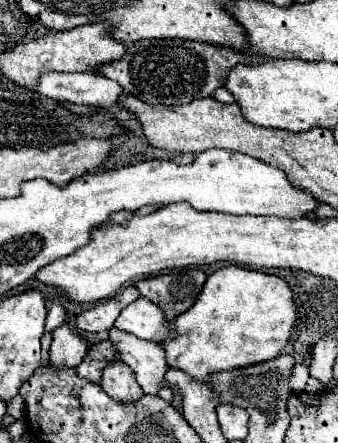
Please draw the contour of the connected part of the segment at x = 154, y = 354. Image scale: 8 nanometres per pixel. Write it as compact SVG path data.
M108 330L112 344L118 346L120 360L126 362L134 374L136 382L144 394L156 396L164 384L164 374L168 370L164 350L160 344L148 344L142 338L126 334L122 330Z

